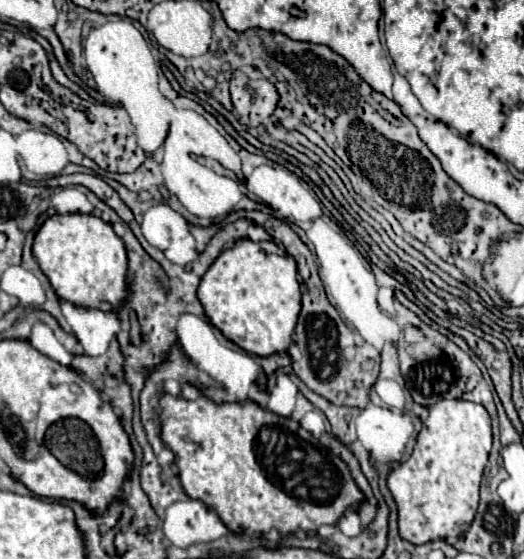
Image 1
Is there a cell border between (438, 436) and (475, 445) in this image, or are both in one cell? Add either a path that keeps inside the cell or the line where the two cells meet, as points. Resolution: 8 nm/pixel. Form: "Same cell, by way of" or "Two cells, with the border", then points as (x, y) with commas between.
Same cell, by way of (457, 439)

